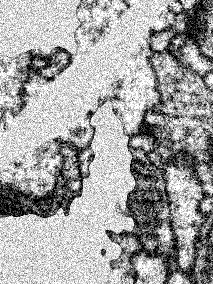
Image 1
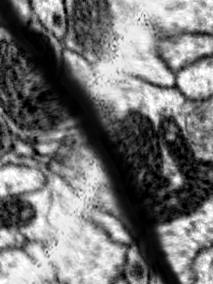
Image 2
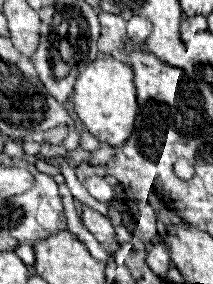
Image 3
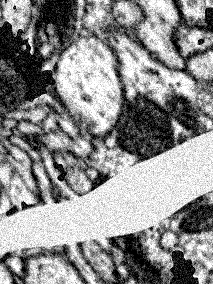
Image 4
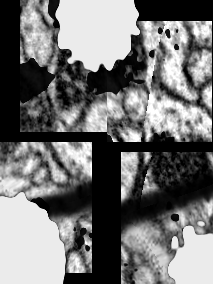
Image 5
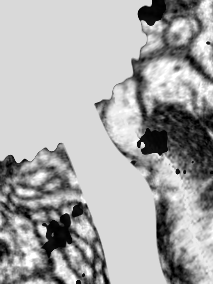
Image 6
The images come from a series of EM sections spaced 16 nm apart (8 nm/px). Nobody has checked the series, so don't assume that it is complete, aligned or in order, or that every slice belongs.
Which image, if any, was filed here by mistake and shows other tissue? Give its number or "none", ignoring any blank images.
1

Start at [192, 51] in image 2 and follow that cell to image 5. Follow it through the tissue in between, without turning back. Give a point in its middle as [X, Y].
[203, 64]

